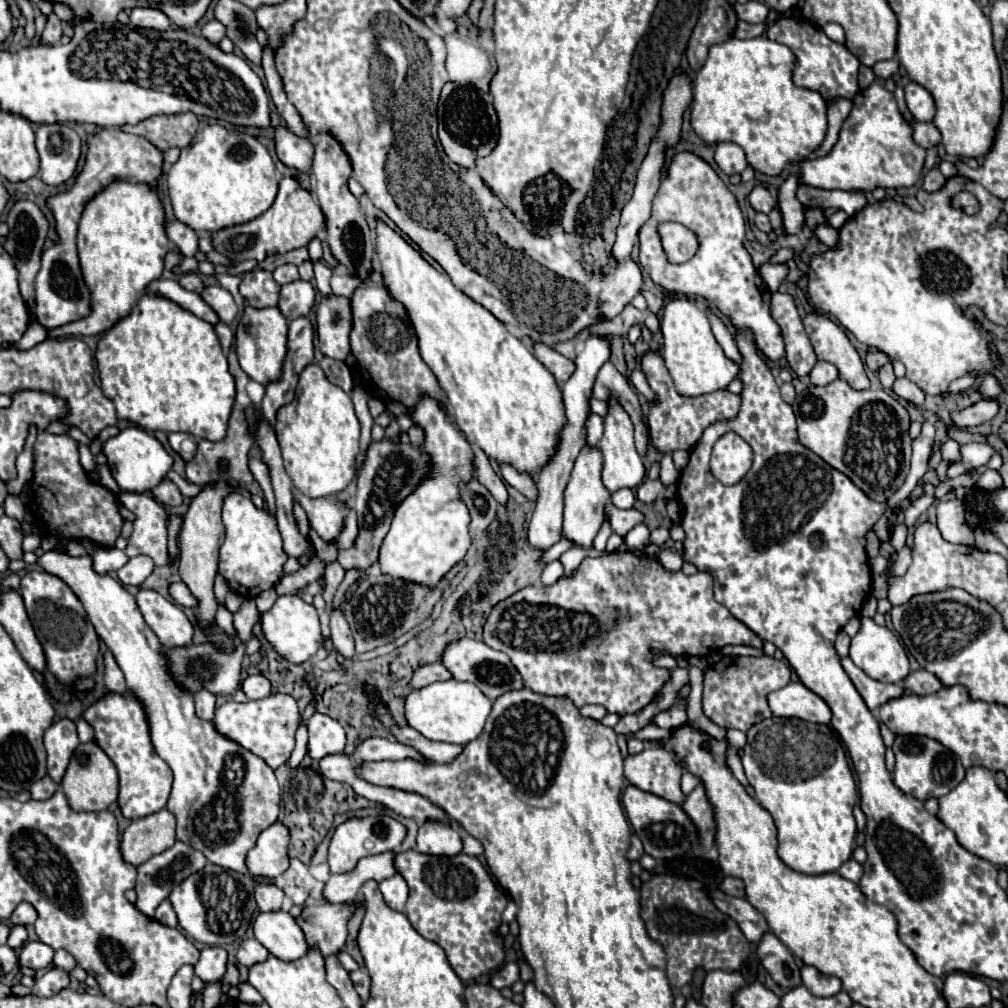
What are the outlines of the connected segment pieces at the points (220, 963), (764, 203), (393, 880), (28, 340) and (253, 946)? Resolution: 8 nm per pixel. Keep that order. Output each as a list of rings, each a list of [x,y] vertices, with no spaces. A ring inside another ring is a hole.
[[[207,946],[201,950],[199,962],[195,964],[195,974],[203,982],[219,982],[225,976],[227,950],[221,946]]]
[[[755,186],[749,194],[749,204],[755,212],[769,214],[776,207],[776,201],[765,186]]]
[[[395,874],[387,880],[381,880],[379,882],[379,890],[383,894],[383,900],[389,908],[397,910],[397,912],[403,912],[405,910],[405,902],[407,902],[407,882],[403,880],[403,876]]]
[[[35,322],[35,324],[31,324],[29,328],[27,328],[27,332],[23,334],[23,338],[15,344],[19,350],[27,350],[27,348],[33,348],[35,344],[39,344],[39,342],[43,342],[47,338],[47,332],[45,332],[45,328],[39,324],[39,322]]]
[[[255,938],[251,940],[243,940],[243,944],[239,946],[237,952],[237,960],[241,966],[251,966],[251,964],[261,964],[263,960],[267,960],[269,952],[263,944],[259,944]]]

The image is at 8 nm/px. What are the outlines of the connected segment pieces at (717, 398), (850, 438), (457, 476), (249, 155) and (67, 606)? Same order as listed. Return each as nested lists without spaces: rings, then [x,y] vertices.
[[[655,352],[645,354],[645,358],[641,362],[641,368],[643,368],[645,376],[647,376],[649,386],[657,394],[657,402],[651,404],[651,412],[649,412],[647,422],[649,422],[651,442],[659,452],[671,454],[675,450],[691,450],[699,442],[703,430],[709,424],[719,422],[719,420],[735,418],[737,412],[739,412],[739,404],[741,404],[739,396],[731,394],[727,390],[717,390],[717,392],[711,392],[711,394],[703,394],[699,398],[685,398],[685,396],[677,394],[677,390],[673,386],[673,380],[671,380],[659,352],[657,354]]]
[[[835,380],[827,386],[809,386],[793,402],[797,416],[799,442],[821,456],[835,470],[849,476],[869,498],[885,502],[897,492],[909,474],[911,438],[909,438],[909,414],[907,410],[885,390],[853,390],[845,380]]]
[[[427,396],[421,398],[419,404],[411,410],[411,416],[413,422],[425,430],[423,450],[431,454],[431,476],[427,476],[421,486],[397,508],[391,530],[379,550],[379,564],[383,574],[433,586],[465,556],[471,544],[471,516],[467,506],[459,500],[457,484],[475,476],[473,450],[435,400]]]
[[[211,124],[197,132],[193,142],[181,150],[179,160],[167,172],[169,200],[177,220],[195,232],[217,232],[227,226],[245,224],[263,214],[277,196],[277,168],[267,148],[245,132]]]
[[[29,572],[21,580],[21,596],[25,600],[25,608],[35,628],[37,640],[45,650],[47,670],[67,688],[71,688],[75,678],[95,676],[99,656],[99,636],[93,624],[87,620],[87,612],[79,602],[79,598],[73,594],[73,590],[53,574]]]

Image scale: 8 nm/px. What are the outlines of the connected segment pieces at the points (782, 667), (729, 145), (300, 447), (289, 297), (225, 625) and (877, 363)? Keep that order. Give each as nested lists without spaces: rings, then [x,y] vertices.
[[[733,656],[723,662],[713,664],[705,672],[705,688],[703,688],[703,712],[705,716],[721,728],[735,728],[747,732],[753,724],[759,724],[765,718],[771,718],[771,708],[767,704],[767,694],[773,690],[783,688],[789,682],[791,670],[785,662],[763,656],[763,658],[749,658],[749,656]]]
[[[719,142],[715,150],[715,162],[725,174],[741,174],[747,166],[745,152],[739,144],[735,142]]]
[[[309,364],[295,390],[293,402],[279,408],[275,432],[285,460],[285,470],[295,488],[309,498],[335,496],[355,478],[355,458],[359,454],[359,420],[351,396],[331,384],[317,364]]]
[[[295,280],[291,284],[281,286],[279,310],[287,320],[295,320],[305,316],[315,302],[315,290],[305,280]]]
[[[219,606],[219,610],[217,610],[217,626],[233,640],[233,636],[235,636],[235,630],[233,630],[233,614],[229,610],[225,610],[223,606]]]
[[[869,352],[867,354],[867,358],[865,358],[865,364],[869,366],[869,370],[873,370],[873,372],[877,372],[883,364],[887,364],[889,362],[889,356],[885,354],[885,352]]]

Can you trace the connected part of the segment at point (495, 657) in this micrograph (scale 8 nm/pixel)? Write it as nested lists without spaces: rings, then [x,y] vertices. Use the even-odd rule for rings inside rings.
[[[471,638],[453,640],[443,650],[441,664],[451,672],[453,680],[465,680],[465,682],[475,684],[489,700],[497,700],[501,694],[505,694],[509,690],[519,690],[525,686],[523,678],[519,676],[519,672],[515,670],[515,666],[511,664],[511,660],[505,654],[489,648],[485,642],[479,642],[479,640],[471,640]]]

